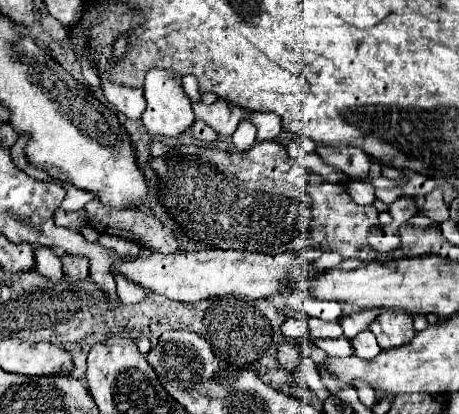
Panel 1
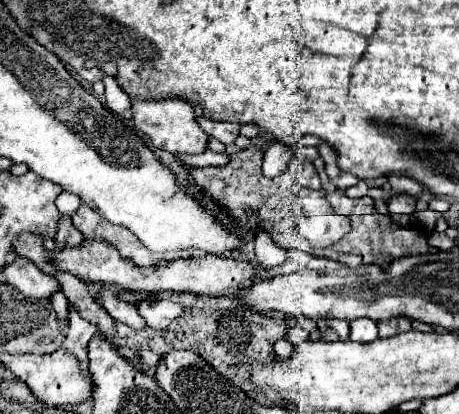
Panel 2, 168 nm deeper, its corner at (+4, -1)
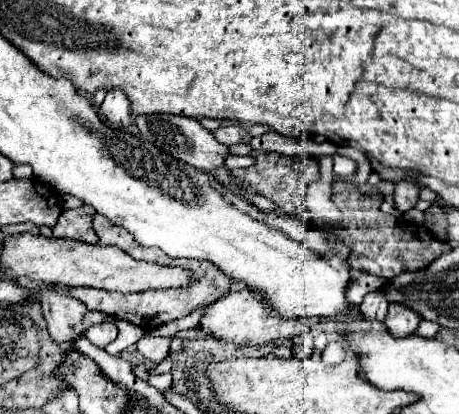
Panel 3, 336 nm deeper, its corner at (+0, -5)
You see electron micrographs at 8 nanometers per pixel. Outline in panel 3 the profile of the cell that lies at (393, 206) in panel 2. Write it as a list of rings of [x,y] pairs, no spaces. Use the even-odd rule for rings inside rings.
[[[400,181],[394,189],[394,205],[398,211],[410,211],[416,207],[420,187],[414,181]]]

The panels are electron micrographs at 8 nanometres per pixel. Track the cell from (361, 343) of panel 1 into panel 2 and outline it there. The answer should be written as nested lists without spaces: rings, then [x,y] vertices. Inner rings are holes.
[[[356,319],[350,323],[350,339],[358,343],[372,343],[378,337],[378,327],[372,319]]]

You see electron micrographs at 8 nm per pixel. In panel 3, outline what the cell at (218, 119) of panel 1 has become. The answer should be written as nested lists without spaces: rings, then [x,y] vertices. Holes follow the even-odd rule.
[[[220,125],[214,131],[214,137],[222,145],[236,145],[236,143],[248,143],[250,135],[242,125]]]

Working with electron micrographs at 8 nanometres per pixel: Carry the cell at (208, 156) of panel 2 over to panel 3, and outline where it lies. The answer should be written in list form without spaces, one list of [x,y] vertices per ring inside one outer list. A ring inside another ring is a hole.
[[[228,155],[224,161],[226,169],[240,169],[240,167],[250,167],[250,163],[254,161],[254,157],[236,157],[236,155]]]

